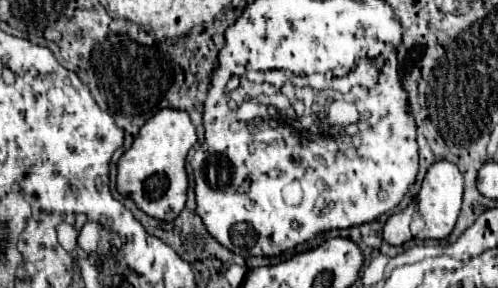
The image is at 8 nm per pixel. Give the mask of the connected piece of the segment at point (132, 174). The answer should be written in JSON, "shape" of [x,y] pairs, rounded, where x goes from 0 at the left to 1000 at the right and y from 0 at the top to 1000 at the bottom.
{"shape":[[[325,378],[297,413],[273,469],[265,510],[237,552],[233,656],[245,684],[261,684],[277,726],[321,767],[349,767],[373,712],[378,615],[369,559],[394,497],[394,455],[373,385]]]}

